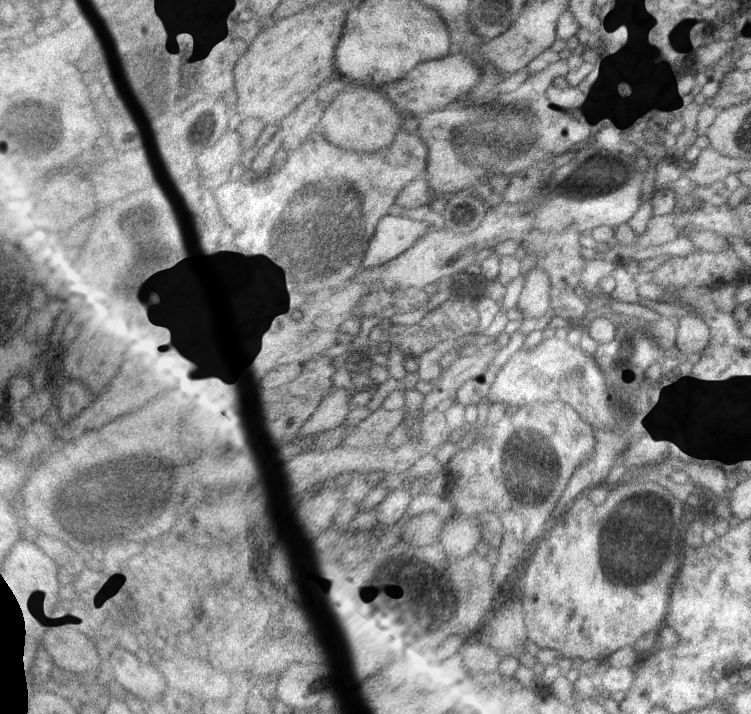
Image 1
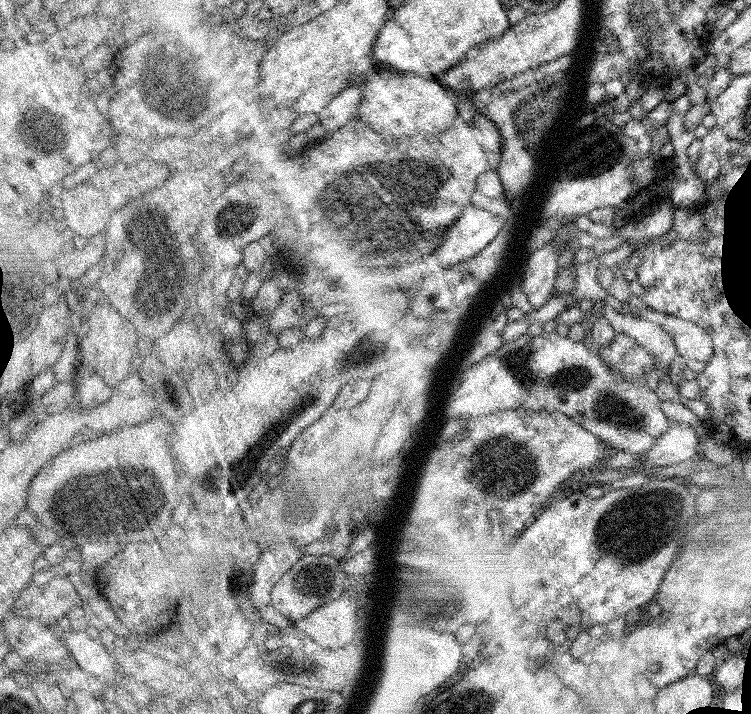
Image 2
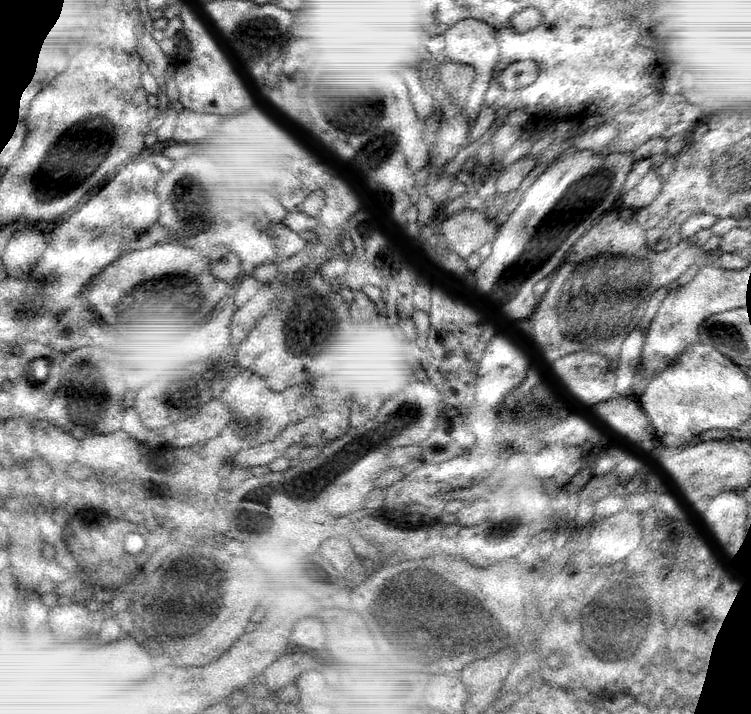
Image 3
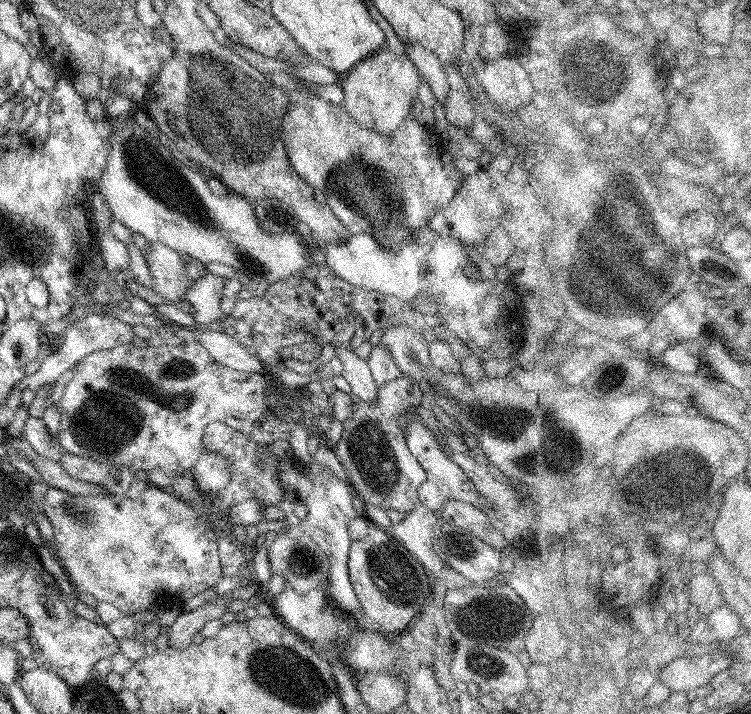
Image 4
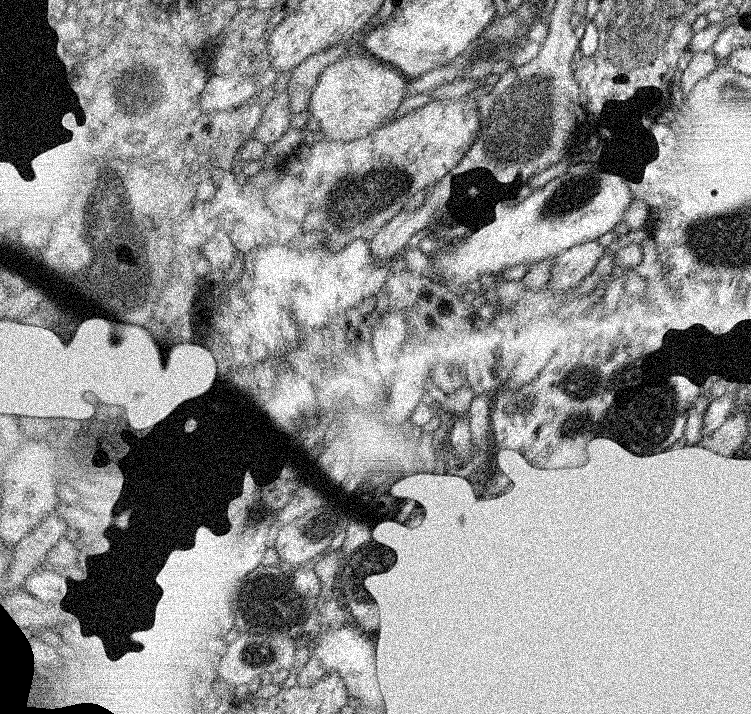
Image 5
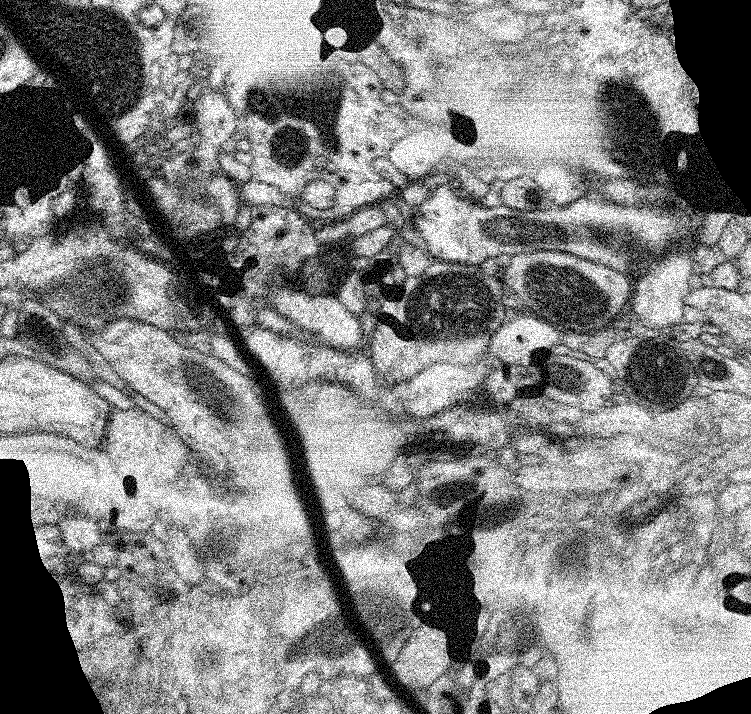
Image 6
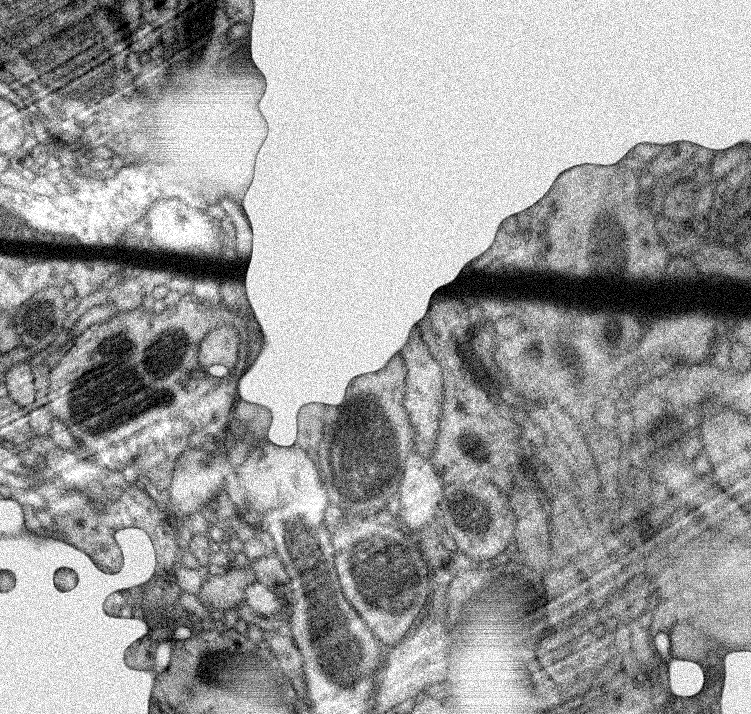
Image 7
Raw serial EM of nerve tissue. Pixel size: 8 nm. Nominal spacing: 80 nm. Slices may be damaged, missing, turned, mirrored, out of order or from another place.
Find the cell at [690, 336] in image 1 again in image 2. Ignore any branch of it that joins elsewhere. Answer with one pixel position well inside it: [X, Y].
[693, 340]

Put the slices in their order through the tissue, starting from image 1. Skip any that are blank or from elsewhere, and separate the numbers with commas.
1, 2, 3, 4, 5, 6, 7

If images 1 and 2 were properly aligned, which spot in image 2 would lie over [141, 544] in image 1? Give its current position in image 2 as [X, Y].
[125, 548]

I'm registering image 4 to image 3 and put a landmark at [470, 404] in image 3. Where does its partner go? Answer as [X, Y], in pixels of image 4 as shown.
[391, 293]

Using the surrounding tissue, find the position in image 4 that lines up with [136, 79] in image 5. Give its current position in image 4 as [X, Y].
[596, 61]

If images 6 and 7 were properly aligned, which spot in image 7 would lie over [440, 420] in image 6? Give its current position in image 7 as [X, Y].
[454, 380]

